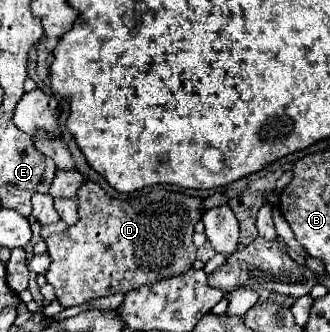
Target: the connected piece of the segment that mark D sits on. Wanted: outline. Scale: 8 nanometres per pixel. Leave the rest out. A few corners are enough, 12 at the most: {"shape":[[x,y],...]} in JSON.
{"shape":[[78,191],[46,239],[62,307],[180,275],[202,199]]}

